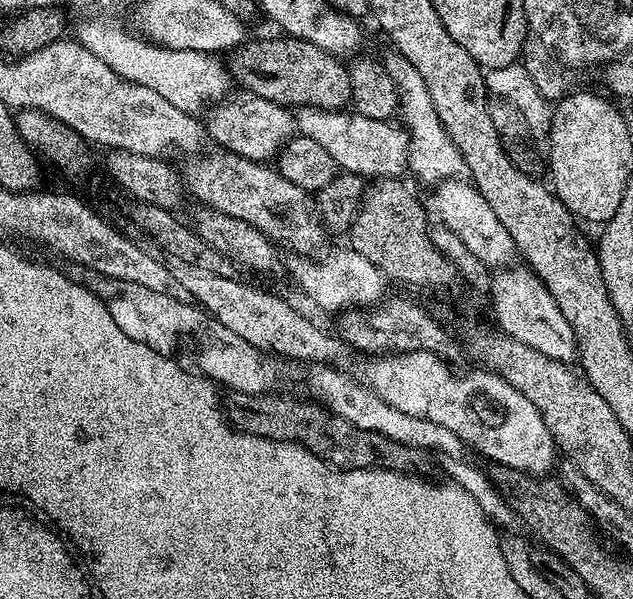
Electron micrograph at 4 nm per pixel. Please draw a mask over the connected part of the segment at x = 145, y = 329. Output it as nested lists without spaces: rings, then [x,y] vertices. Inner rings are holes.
[[[68,264],[66,271],[71,280],[84,285],[108,305],[110,318],[114,318],[114,326],[118,326],[122,334],[150,346],[150,350],[162,353],[165,358],[171,357],[172,351],[179,344],[185,344],[196,352],[208,352],[203,375],[211,381],[218,380],[234,388],[240,392],[238,394],[244,396],[271,393],[268,391],[279,382],[281,361],[275,355],[265,354],[250,342],[246,342],[195,303],[180,296],[158,294],[158,290],[138,286],[138,282],[103,276],[94,270],[83,268],[80,264]]]

